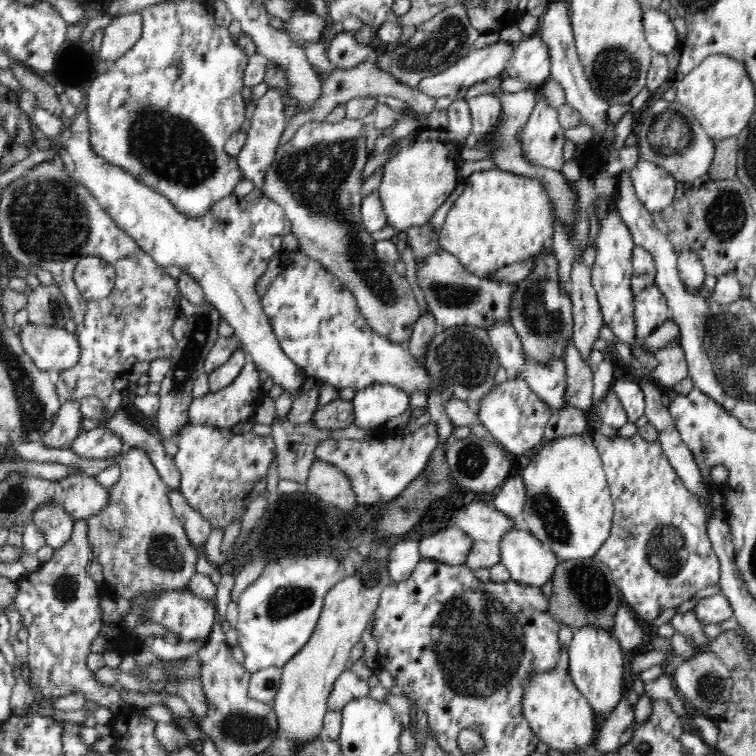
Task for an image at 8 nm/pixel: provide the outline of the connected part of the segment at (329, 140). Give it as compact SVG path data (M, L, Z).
M344 117L337 123L324 121L303 124L287 144L276 150L275 158L264 178L262 191L284 209L291 224L291 232L298 238L299 250L335 274L354 295L368 326L374 332L389 338L390 342L406 346L412 336L414 324L420 318L421 308L405 277L396 273L394 264L375 255L375 240L363 226L360 186L364 181L361 178L362 170L368 160L366 138L362 134L364 123L363 119Z

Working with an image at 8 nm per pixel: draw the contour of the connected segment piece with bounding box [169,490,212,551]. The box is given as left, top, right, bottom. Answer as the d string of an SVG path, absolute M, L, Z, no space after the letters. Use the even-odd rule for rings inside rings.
M180 490L170 491L169 498L172 509L176 517L182 522L186 535L188 535L188 539L192 543L192 547L203 551L212 532L212 525L198 511L190 507L190 504L184 499Z

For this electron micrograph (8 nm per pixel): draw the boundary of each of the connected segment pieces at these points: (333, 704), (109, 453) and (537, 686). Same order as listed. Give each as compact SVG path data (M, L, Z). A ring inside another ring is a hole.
M344 669L338 676L330 696L328 696L328 710L341 711L348 702L362 698L370 692L367 680L362 680L351 669Z
M98 426L89 431L80 431L74 442L70 444L70 450L78 456L94 460L114 458L124 448L122 439L104 426Z
M557 666L530 678L522 696L522 715L540 741L561 753L575 753L580 748L592 745L598 730L598 720L592 705L576 688L568 671Z

